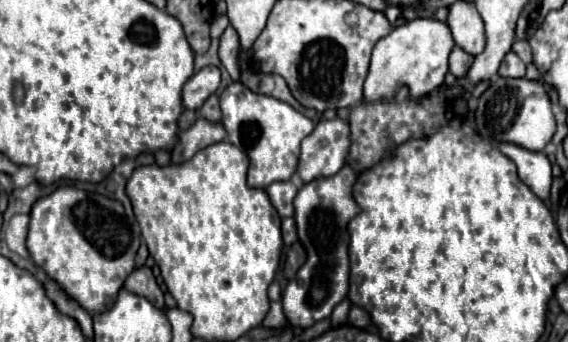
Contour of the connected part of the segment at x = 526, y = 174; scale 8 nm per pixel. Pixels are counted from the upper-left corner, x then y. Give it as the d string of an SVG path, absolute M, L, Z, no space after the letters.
M501 142L499 150L509 156L519 170L519 178L541 198L549 198L549 188L551 188L551 162L543 152L531 152L527 148L521 148L511 142Z

